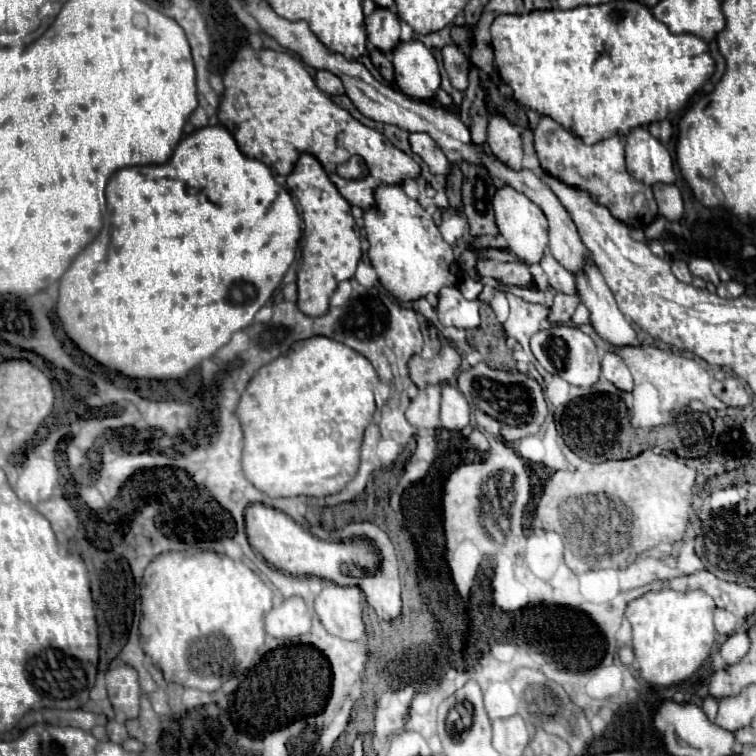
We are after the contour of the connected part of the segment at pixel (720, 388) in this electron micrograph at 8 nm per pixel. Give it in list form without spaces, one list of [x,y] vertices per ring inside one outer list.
[[[727,376],[721,382],[713,382],[711,384],[711,392],[723,404],[727,404],[731,408],[745,408],[751,402],[751,396],[749,396],[747,386],[739,378],[735,378],[735,376]]]

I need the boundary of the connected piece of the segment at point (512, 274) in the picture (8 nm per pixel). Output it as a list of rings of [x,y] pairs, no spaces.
[[[497,248],[479,250],[477,272],[479,276],[491,276],[503,284],[529,286],[529,288],[533,286],[527,264],[507,250],[497,250]]]

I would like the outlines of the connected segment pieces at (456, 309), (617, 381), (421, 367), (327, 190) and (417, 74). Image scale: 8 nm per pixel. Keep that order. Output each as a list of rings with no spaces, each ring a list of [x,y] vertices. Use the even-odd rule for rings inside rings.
[[[445,286],[439,292],[437,314],[443,326],[477,328],[479,326],[479,300],[467,300],[459,288]]]
[[[607,352],[603,356],[601,376],[605,380],[609,380],[615,388],[623,390],[623,392],[631,392],[633,390],[633,378],[631,378],[627,366],[623,364],[623,360],[615,352]]]
[[[455,352],[455,356],[437,354],[433,360],[425,360],[419,354],[415,354],[415,358],[411,358],[411,362],[409,362],[409,378],[413,380],[413,384],[419,390],[425,390],[431,384],[451,380],[453,374],[457,372],[457,368],[459,368],[457,352]]]
[[[301,154],[293,172],[287,176],[286,184],[304,222],[301,240],[303,264],[297,274],[297,306],[307,316],[323,316],[329,310],[329,298],[337,284],[355,274],[355,266],[361,258],[359,228],[351,216],[351,204],[337,192],[315,156]]]
[[[417,40],[401,42],[393,50],[395,84],[399,90],[419,102],[435,100],[441,88],[439,66],[433,54]]]

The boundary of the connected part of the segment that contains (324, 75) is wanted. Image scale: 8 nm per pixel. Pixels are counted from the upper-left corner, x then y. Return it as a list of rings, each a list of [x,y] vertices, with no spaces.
[[[319,70],[319,72],[317,72],[317,76],[315,76],[315,82],[317,82],[319,90],[323,90],[323,92],[325,92],[325,94],[329,94],[329,96],[345,94],[341,80],[339,80],[335,74],[327,72],[327,70]]]

